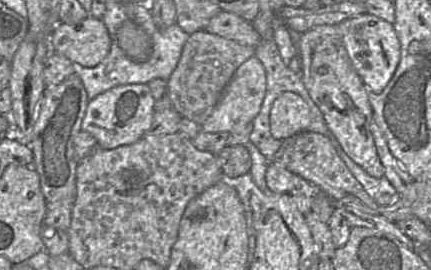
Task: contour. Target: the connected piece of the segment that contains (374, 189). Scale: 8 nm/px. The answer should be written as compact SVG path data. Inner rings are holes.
M329 130L327 133L327 137L337 151L338 155L344 161L348 170L351 172L354 178L362 185L363 189L370 198L375 200L375 198L381 194L389 194L393 196L395 200L398 198L399 193L391 185L391 183L386 177L383 176L381 178L375 178L368 175L360 166L358 166L347 156L335 136Z

